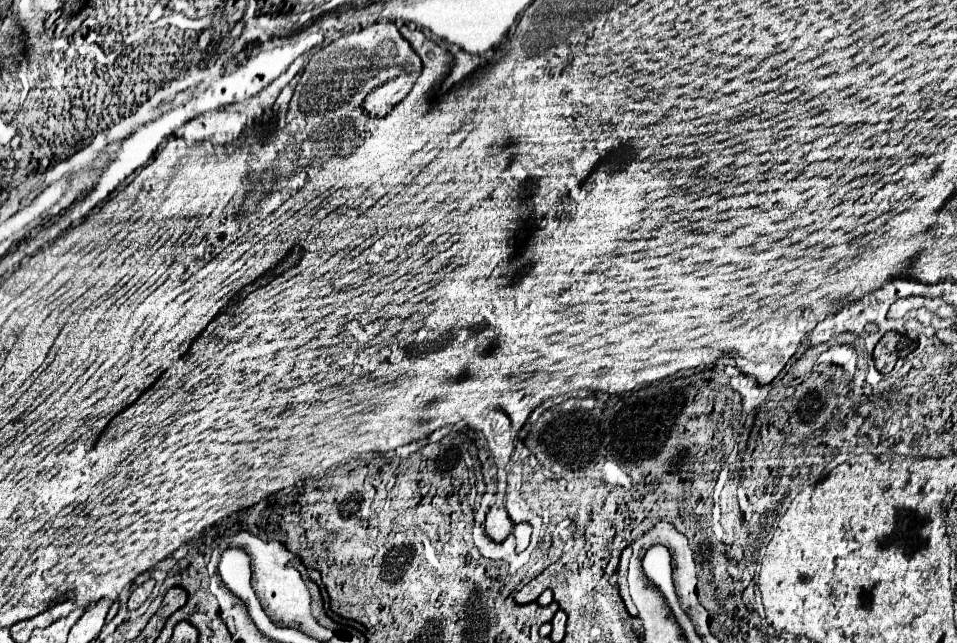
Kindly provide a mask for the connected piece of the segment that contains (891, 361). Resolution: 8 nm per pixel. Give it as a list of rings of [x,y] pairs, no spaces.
[[[888,332],[888,334],[882,336],[882,340],[874,348],[874,362],[876,362],[876,368],[882,374],[888,374],[894,368],[894,364],[896,364],[898,340],[900,340],[898,332]]]

